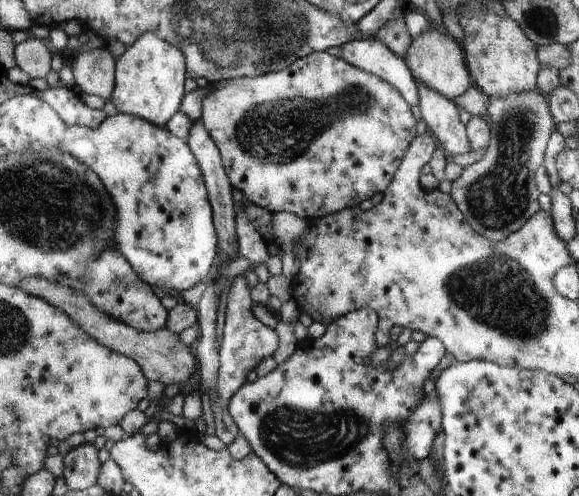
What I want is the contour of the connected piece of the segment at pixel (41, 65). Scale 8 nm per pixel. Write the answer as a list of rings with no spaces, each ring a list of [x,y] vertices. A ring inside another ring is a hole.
[[[30,36],[16,46],[16,65],[22,68],[35,81],[45,81],[52,71],[54,49],[49,41]]]

